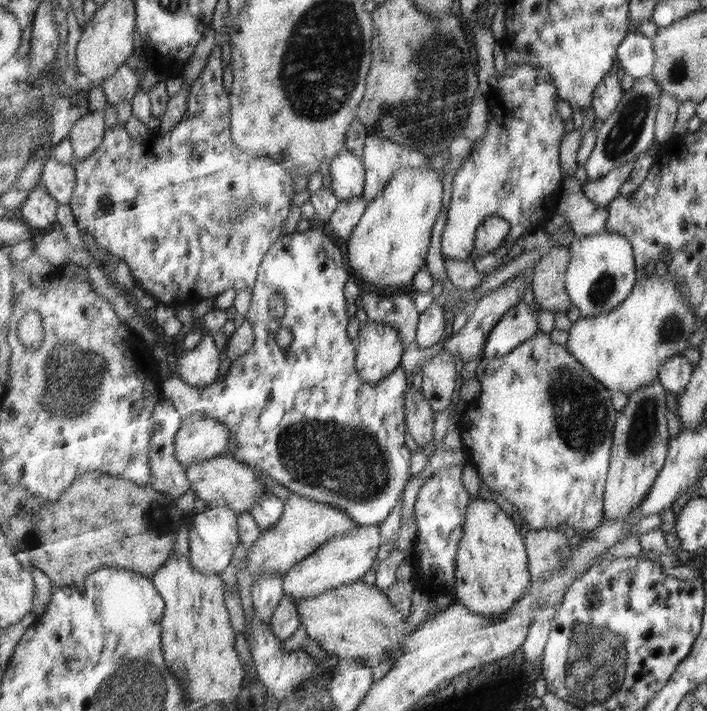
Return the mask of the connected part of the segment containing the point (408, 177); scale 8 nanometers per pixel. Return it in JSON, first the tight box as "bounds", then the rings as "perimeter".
{"bounds":[346,165,443,293],"perimeter":[[[430,165],[401,169],[383,193],[368,204],[365,215],[346,242],[349,266],[359,280],[390,293],[414,284],[415,275],[426,268],[431,232],[443,210],[442,179],[442,172]]]}

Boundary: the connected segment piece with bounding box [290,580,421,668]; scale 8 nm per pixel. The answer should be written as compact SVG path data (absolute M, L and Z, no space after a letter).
M363 581L345 584L342 587L310 597L290 597L296 604L301 627L305 630L307 638L316 641L321 650L331 656L341 659L361 659L365 665L375 668L384 662L391 662L395 666L405 655L405 642L413 636L421 626L418 624L412 630L407 629L407 618L389 603L389 598L374 585L367 585Z

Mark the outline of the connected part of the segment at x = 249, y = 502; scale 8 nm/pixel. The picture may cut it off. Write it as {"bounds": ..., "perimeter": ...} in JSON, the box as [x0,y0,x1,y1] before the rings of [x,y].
{"bounds":[185,454,268,515],"perimeter":[[[223,454],[206,460],[205,462],[191,462],[185,466],[187,476],[191,481],[191,489],[198,495],[198,498],[206,504],[224,502],[228,504],[237,514],[242,515],[250,512],[252,508],[268,492],[261,478],[253,472],[245,463],[239,462],[235,456]]]}

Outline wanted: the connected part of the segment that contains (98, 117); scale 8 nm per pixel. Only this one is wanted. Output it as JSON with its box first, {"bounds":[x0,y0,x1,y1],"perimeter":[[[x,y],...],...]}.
{"bounds":[71,111,106,161],"perimeter":[[[95,111],[86,114],[71,129],[71,142],[78,161],[91,157],[104,141],[106,135],[105,114],[103,111]]]}

